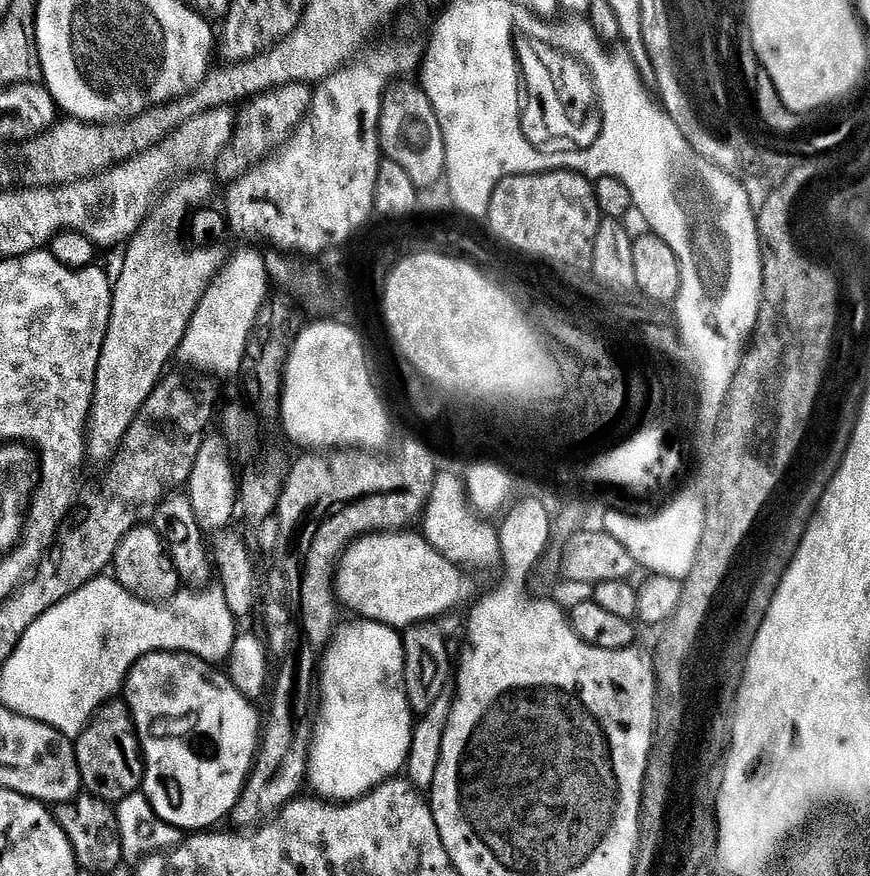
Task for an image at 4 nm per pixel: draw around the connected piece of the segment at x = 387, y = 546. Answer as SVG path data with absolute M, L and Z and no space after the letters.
M415 531L375 532L344 552L336 565L336 597L357 617L397 630L435 621L456 610L464 600L461 565L450 562Z

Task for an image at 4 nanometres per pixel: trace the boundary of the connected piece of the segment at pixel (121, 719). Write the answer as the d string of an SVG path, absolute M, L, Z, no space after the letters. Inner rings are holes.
M113 698L102 705L94 715L82 735L75 737L76 758L80 771L83 791L99 800L119 802L130 794L141 791L144 783L144 758L140 751L140 737L136 734L136 724L132 720L132 711L123 699Z

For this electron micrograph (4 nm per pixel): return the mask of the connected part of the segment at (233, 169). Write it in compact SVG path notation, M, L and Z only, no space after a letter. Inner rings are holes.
M287 84L281 88L272 88L261 96L252 97L239 109L241 112L236 116L236 128L232 132L230 142L216 159L214 171L224 182L231 182L242 178L251 168L279 152L308 115L312 94L313 89L307 84Z

